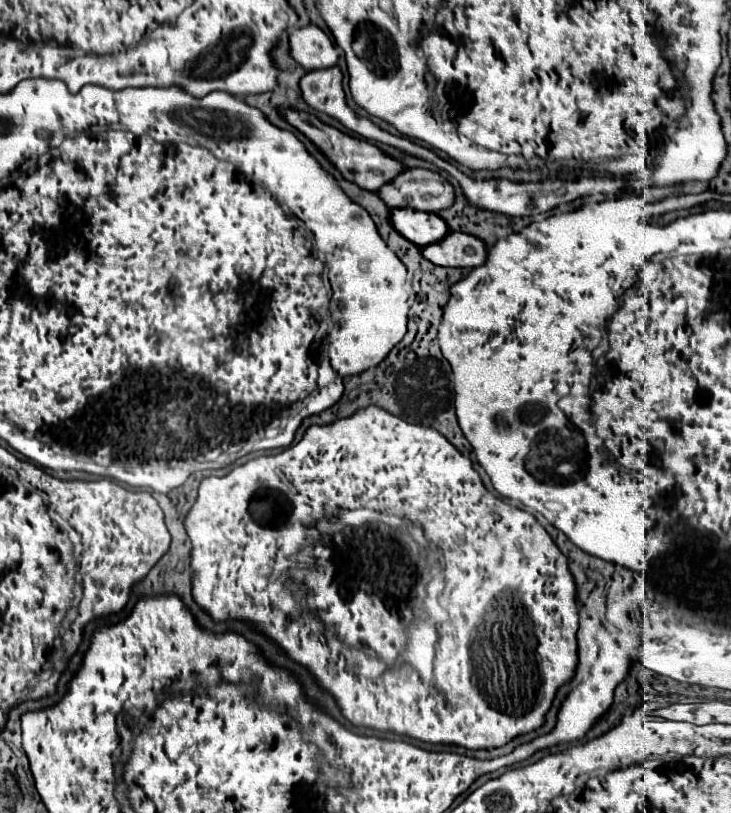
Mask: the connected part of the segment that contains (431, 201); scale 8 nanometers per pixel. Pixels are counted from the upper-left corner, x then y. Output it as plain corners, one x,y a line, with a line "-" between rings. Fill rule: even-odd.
407,169
385,183
377,195
389,209
409,207
415,211
437,213
453,201
453,187
429,169

